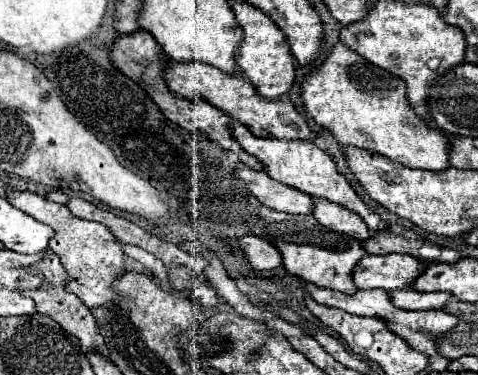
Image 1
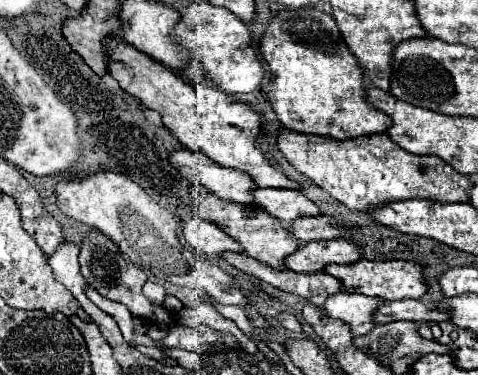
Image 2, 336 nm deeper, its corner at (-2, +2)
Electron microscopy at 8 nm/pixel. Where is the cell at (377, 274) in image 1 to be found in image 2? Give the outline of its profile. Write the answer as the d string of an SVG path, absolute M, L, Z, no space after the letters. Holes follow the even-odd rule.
M314 240L298 246L294 254L286 256L286 268L294 272L318 272L326 264L348 264L358 256L358 248L354 244L346 244L346 240Z

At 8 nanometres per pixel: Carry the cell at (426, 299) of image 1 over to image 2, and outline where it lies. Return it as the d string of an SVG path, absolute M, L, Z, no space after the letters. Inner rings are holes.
M348 292L332 294L322 304L322 312L328 318L346 322L354 336L364 336L374 328L374 322L370 320L374 308L378 308L378 300L366 300L366 296L354 296Z

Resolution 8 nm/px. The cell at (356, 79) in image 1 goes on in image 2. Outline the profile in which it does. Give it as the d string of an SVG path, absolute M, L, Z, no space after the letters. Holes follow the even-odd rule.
M316 8L278 10L264 30L260 54L274 76L268 86L268 100L284 128L350 140L364 134L386 132L390 126L390 118L366 102L368 80L340 38L340 30L330 14Z

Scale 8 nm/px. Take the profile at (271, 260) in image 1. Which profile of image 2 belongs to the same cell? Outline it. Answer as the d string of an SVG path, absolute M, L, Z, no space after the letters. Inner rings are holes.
M192 216L184 224L184 238L196 250L202 250L208 256L218 256L226 250L232 250L232 252L242 250L242 246L234 238L230 238L226 232L222 232L216 224L210 224L198 216Z

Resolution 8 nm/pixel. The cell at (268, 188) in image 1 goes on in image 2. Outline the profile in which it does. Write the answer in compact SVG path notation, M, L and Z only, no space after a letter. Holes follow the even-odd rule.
M188 148L170 154L170 164L190 182L204 186L208 192L222 200L250 202L250 178L244 172L234 172L232 168L222 168L214 164L208 156L190 152Z

